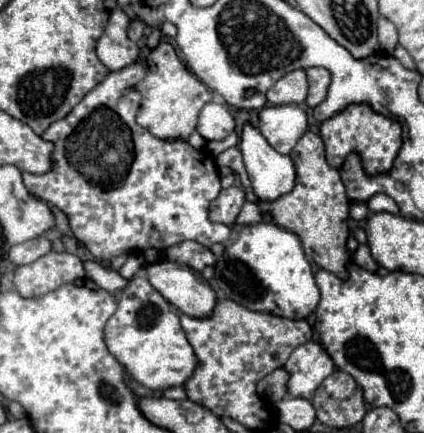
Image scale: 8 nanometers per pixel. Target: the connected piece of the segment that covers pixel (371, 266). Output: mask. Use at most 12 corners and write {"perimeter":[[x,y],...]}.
{"perimeter":[[367,246],[355,250],[355,264],[369,272],[377,270]]}

